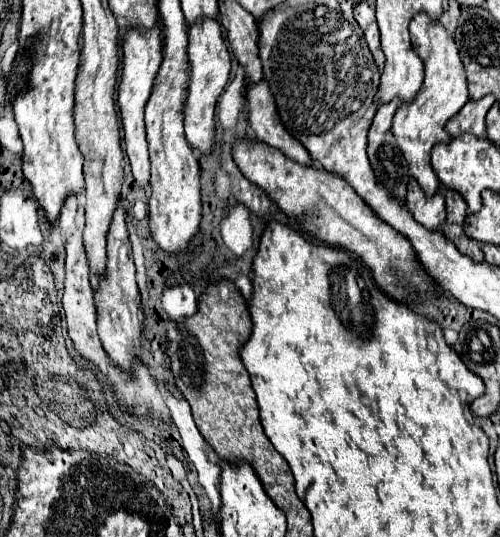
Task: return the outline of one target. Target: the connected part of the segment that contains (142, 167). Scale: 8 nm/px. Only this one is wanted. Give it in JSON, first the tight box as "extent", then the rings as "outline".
{"extent":[117,27,161,187],"outline":[[[129,27],[123,35],[123,71],[121,81],[117,87],[117,105],[125,135],[125,153],[129,157],[133,177],[143,187],[149,187],[149,153],[147,153],[147,139],[145,139],[145,123],[143,123],[143,109],[151,95],[151,87],[161,63],[161,29],[141,29]]]}

